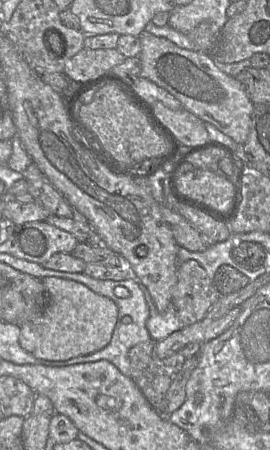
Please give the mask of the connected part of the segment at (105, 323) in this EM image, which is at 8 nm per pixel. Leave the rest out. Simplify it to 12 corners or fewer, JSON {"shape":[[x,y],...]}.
{"shape":[[41,281],[48,304],[20,326],[38,359],[66,361],[109,344],[111,299],[76,281]]}

